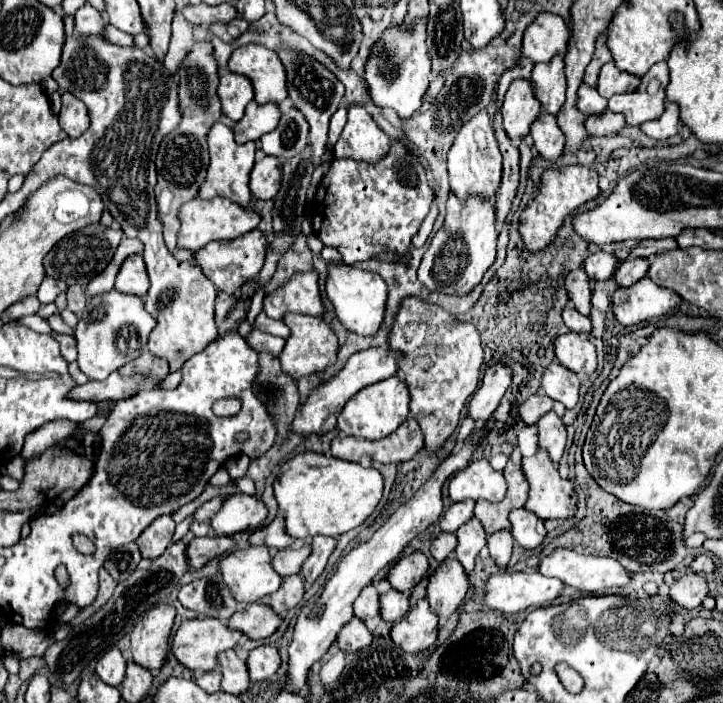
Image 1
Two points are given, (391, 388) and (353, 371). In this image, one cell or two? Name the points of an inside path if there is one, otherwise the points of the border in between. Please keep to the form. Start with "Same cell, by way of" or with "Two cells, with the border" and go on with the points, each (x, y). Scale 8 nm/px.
Two cells, with the border (337, 427), (337, 420), (339, 420), (344, 405), (358, 391), (361, 391), (364, 387), (374, 385), (374, 383), (381, 383), (390, 377), (398, 376)

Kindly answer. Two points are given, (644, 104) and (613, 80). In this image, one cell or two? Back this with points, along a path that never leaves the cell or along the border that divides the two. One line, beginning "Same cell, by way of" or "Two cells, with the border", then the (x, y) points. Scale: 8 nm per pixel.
Two cells, with the border (608, 100), (614, 95), (636, 91), (641, 83), (641, 78)

